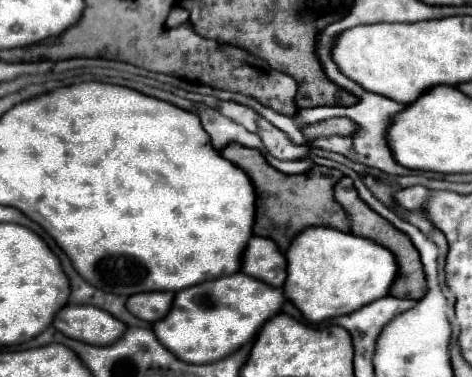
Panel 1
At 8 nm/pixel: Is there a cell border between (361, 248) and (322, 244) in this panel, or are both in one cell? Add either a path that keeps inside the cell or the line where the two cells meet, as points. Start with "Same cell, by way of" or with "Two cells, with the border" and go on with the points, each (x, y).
Same cell, by way of (342, 243)

